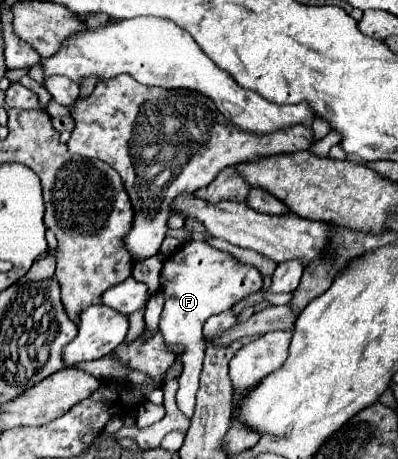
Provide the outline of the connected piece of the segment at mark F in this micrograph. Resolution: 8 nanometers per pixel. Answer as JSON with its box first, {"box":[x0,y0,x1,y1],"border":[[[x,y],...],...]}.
{"box":[159,241,263,417],"border":[[[187,241],[181,245],[173,255],[169,255],[161,269],[161,289],[165,295],[165,307],[159,321],[159,331],[163,333],[165,343],[181,345],[185,351],[181,355],[183,373],[179,377],[179,391],[177,391],[177,407],[191,417],[195,407],[195,395],[199,389],[199,373],[203,367],[205,357],[205,339],[201,335],[203,323],[221,311],[231,309],[239,299],[259,291],[263,287],[261,271],[251,265],[243,263],[227,251],[219,251],[205,241]]]}

